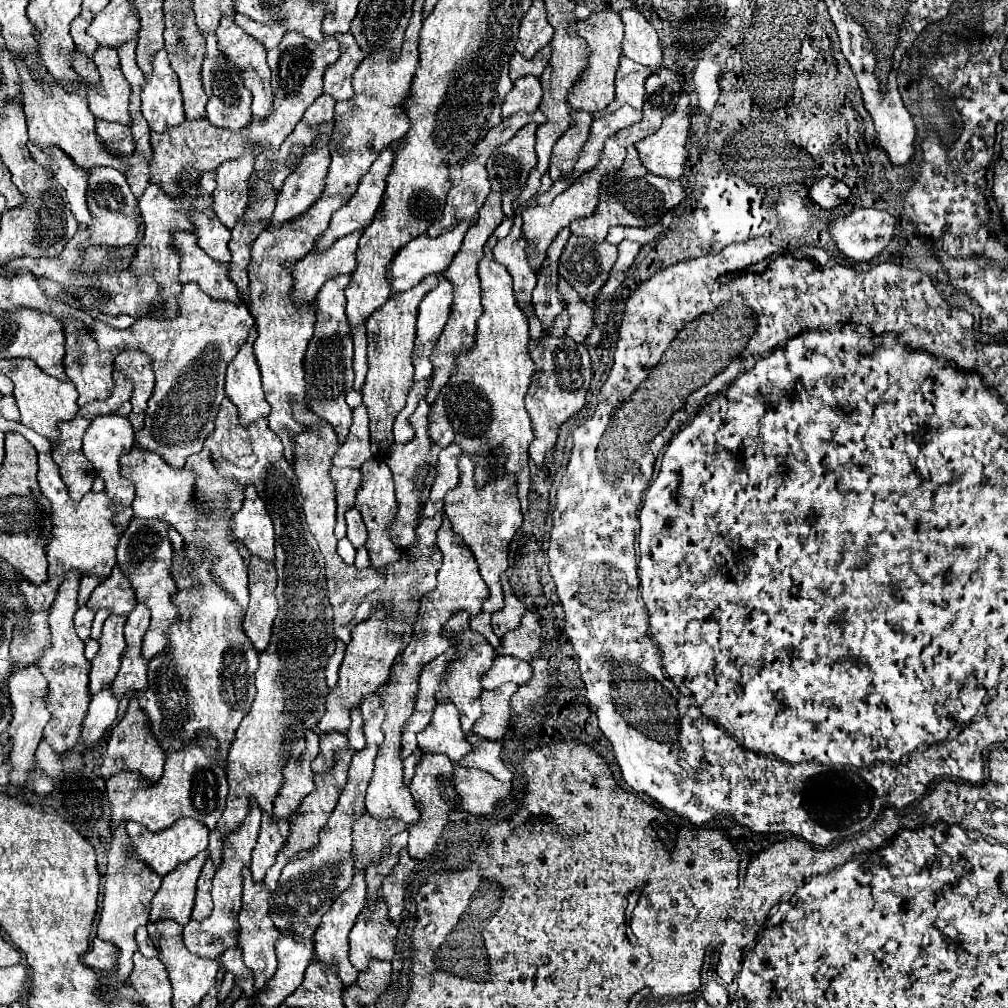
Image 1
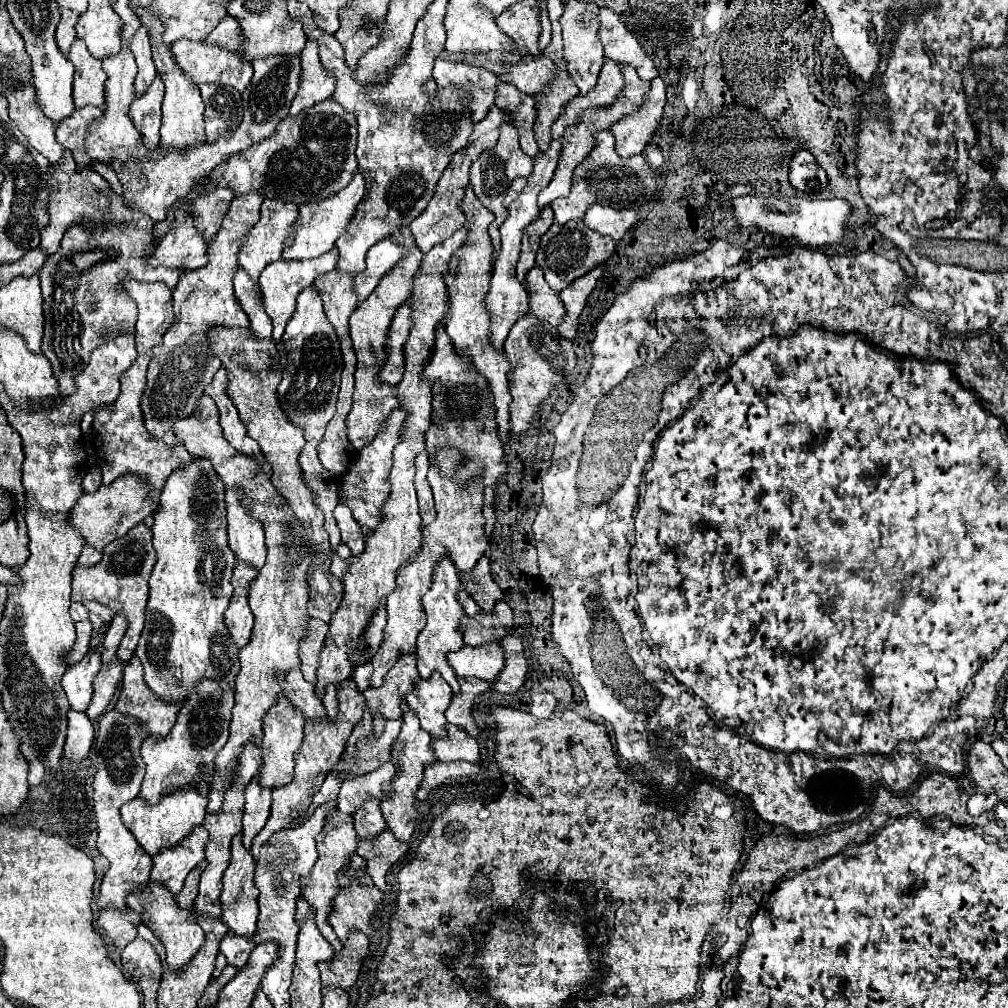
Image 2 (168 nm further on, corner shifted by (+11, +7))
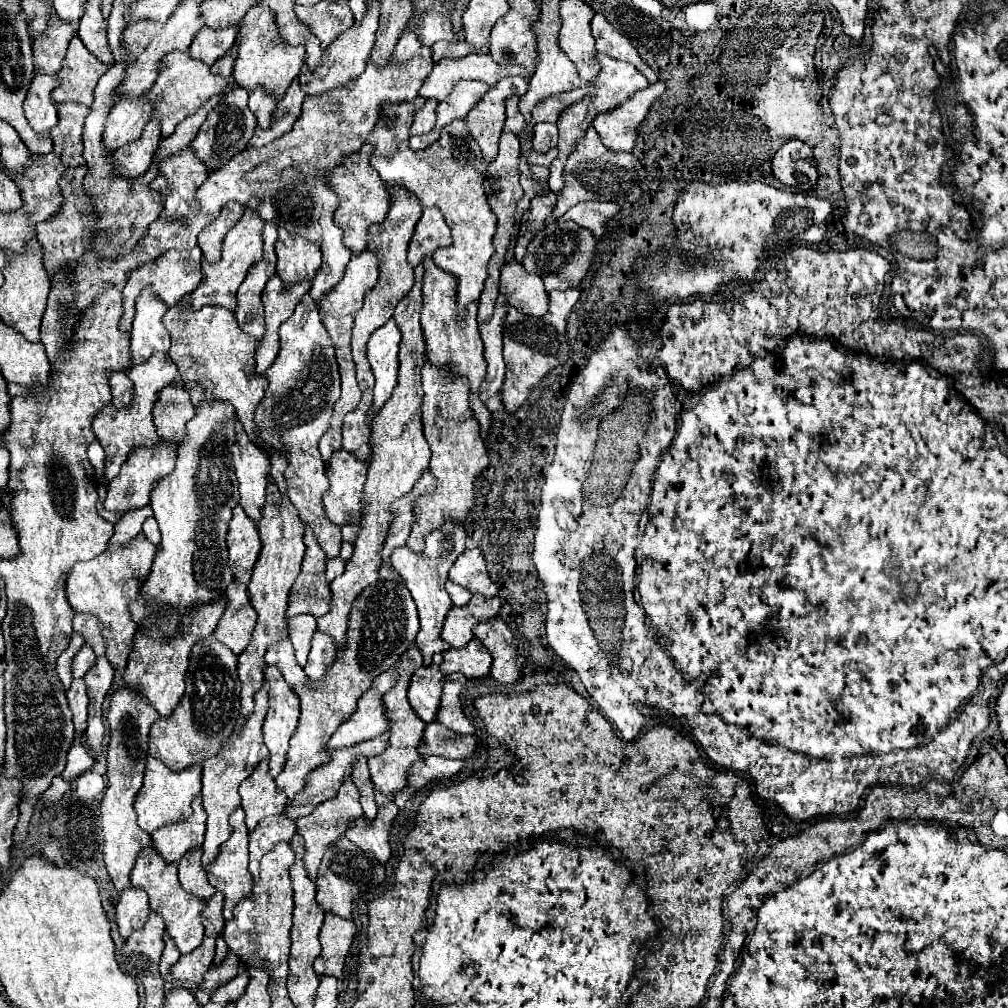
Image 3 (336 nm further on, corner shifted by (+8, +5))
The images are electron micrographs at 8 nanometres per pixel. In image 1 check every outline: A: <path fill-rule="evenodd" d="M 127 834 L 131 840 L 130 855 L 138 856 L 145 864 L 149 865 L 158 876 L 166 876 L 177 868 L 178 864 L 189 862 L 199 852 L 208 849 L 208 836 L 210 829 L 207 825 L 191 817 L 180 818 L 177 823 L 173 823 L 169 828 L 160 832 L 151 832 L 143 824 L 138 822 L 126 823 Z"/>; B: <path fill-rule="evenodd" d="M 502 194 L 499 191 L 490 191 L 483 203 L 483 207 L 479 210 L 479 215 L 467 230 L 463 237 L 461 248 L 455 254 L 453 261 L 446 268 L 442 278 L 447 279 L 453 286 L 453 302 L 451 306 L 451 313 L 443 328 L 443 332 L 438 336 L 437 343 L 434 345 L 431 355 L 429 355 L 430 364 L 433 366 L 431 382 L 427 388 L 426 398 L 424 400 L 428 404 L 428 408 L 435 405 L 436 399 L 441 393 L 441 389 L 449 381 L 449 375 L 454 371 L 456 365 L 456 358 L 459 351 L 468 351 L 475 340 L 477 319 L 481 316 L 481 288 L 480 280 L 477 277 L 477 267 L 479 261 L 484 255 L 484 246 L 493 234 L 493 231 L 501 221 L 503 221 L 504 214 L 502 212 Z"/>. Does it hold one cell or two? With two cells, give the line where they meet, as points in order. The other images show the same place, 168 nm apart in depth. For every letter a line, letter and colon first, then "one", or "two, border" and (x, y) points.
A: one
B: one

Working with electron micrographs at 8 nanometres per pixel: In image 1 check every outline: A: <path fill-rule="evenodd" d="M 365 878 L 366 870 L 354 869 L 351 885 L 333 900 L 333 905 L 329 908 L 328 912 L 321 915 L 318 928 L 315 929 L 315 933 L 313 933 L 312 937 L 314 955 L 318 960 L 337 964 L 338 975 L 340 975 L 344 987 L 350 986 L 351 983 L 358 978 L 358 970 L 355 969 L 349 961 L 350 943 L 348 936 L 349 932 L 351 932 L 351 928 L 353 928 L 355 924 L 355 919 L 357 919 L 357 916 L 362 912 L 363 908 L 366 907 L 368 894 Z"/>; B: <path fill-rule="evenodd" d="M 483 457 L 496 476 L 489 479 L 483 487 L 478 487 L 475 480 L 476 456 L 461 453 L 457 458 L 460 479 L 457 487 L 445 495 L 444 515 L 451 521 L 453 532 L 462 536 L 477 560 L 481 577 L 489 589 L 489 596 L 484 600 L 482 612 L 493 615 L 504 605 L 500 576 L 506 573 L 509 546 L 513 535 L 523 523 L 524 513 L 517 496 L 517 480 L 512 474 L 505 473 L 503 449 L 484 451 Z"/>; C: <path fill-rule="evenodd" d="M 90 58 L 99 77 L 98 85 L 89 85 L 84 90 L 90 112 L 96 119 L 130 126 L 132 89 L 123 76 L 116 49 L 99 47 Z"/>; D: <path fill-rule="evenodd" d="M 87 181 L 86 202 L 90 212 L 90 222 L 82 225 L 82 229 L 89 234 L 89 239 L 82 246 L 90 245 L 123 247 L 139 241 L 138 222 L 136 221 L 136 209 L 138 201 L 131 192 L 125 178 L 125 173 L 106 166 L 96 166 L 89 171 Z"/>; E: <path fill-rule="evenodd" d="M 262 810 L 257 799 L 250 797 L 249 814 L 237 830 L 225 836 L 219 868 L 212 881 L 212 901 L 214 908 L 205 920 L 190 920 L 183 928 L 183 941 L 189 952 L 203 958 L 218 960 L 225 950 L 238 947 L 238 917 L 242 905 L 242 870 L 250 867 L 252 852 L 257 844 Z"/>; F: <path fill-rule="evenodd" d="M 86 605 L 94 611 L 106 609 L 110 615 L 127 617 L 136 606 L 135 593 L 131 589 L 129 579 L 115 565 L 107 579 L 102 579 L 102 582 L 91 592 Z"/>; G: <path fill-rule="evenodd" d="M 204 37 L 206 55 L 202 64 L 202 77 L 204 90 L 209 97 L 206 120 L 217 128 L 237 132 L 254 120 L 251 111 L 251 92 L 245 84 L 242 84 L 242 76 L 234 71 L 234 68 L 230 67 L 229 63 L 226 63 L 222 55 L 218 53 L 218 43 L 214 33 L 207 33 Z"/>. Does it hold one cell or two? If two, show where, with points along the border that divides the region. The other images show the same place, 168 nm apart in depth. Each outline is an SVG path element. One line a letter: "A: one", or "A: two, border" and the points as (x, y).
A: one
B: one
C: one
D: one
E: one
F: one
G: one

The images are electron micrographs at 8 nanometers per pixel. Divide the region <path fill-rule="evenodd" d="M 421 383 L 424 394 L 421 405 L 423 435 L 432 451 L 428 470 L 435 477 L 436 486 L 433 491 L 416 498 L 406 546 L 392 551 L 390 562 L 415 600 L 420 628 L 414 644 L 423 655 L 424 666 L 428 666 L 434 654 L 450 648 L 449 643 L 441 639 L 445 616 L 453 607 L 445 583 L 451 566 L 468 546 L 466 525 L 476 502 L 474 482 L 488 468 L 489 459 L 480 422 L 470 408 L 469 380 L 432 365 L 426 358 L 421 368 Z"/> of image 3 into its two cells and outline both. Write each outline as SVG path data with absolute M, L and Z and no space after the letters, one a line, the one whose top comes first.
M428 358L421 368L423 400L421 405L423 435L432 451L429 472L436 479L433 491L420 494L413 506L411 533L406 541L409 550L421 554L425 536L443 525L445 519L468 524L469 512L476 502L474 482L488 468L485 440L480 422L470 408L470 384L464 376L454 375L446 368L432 365Z
M447 518L441 527L425 536L421 554L409 550L409 546L399 547L392 551L391 568L398 571L417 606L420 628L415 636L414 644L423 655L424 666L428 666L432 662L434 654L450 648L449 643L441 639L445 616L453 607L453 602L445 589L445 583L448 580L451 566L468 546L466 539L468 535L466 525L463 522Z

